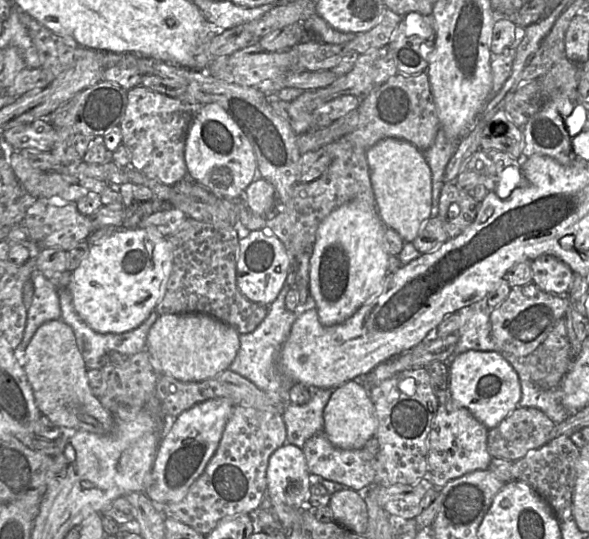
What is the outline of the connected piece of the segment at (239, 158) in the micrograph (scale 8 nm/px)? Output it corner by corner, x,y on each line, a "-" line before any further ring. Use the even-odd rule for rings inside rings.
216,103
198,108
187,133
184,157
187,176
218,198
237,200
260,175
251,142
233,118

